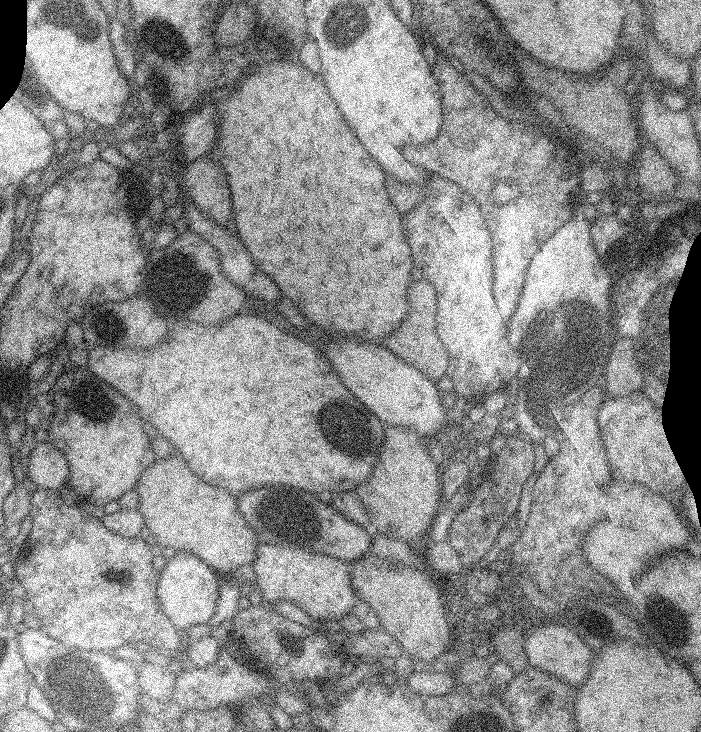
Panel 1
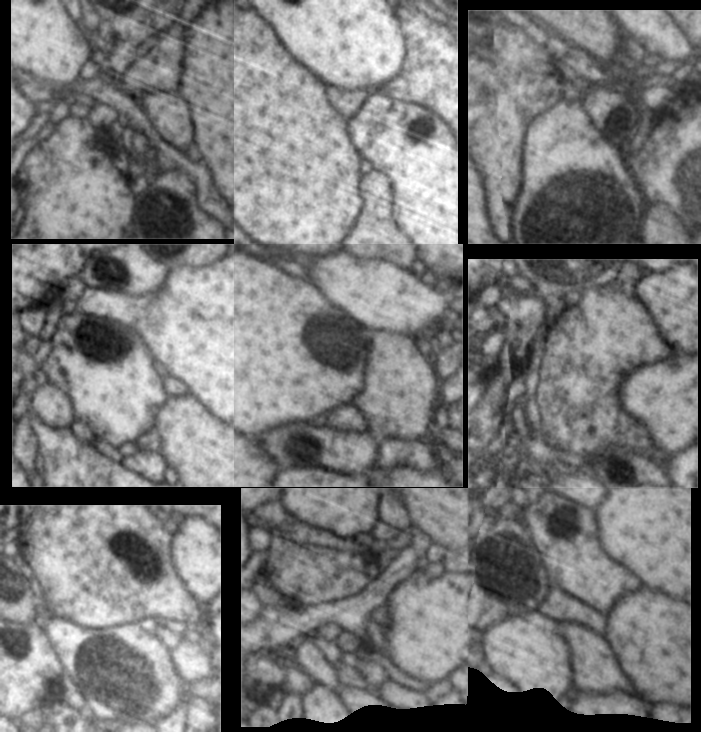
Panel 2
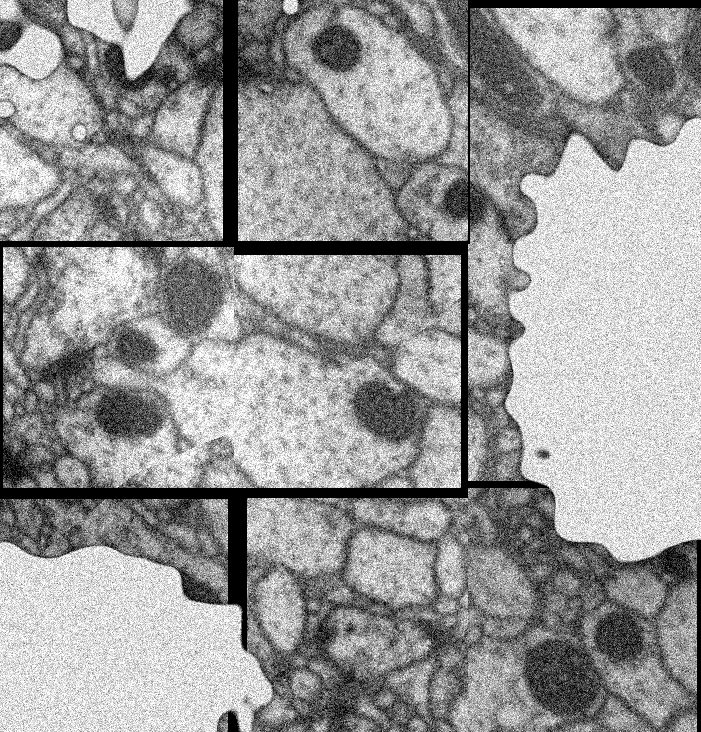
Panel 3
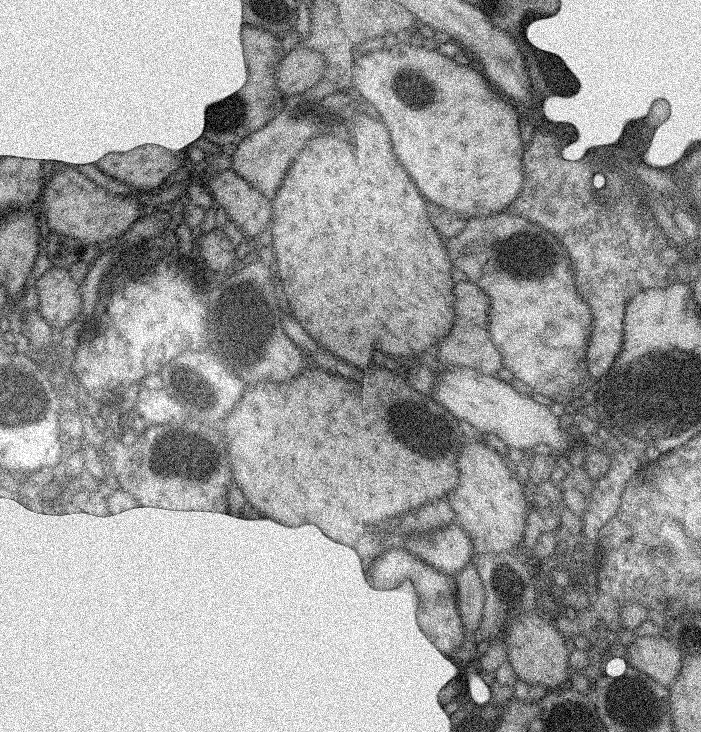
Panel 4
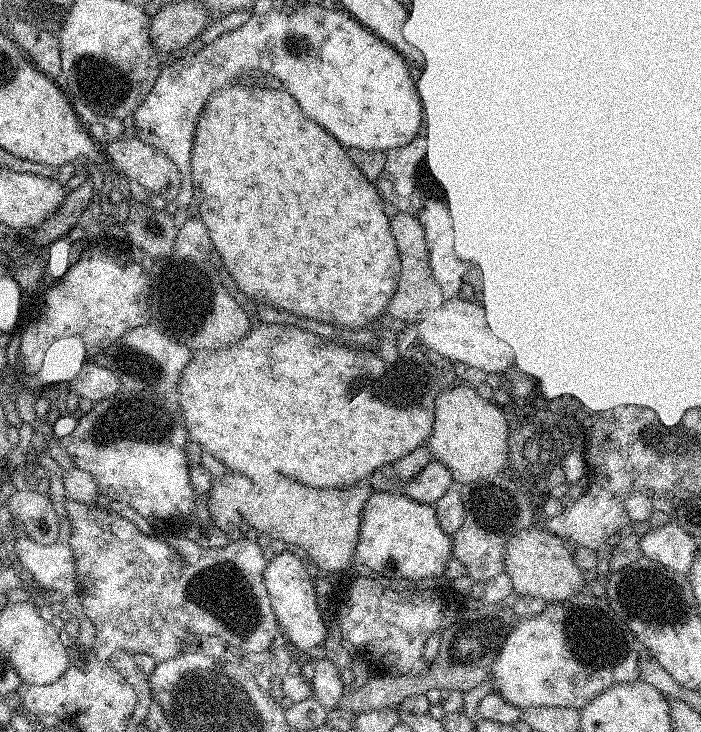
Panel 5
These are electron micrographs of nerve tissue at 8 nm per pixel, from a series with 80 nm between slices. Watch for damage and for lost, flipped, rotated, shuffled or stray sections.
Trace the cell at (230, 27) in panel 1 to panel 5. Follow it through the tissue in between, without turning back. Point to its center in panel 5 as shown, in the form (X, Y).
(178, 25)

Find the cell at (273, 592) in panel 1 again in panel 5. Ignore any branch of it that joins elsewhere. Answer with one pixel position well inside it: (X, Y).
(400, 540)

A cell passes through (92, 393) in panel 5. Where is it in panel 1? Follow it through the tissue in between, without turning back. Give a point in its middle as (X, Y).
(251, 407)

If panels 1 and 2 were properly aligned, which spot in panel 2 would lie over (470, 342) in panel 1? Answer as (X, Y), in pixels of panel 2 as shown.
(430, 226)

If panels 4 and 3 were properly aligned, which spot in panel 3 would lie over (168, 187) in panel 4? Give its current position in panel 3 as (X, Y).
(96, 150)

